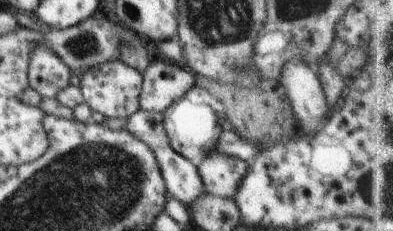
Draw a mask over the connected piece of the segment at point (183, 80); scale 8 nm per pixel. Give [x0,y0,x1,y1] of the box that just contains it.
[139,58,196,114]

